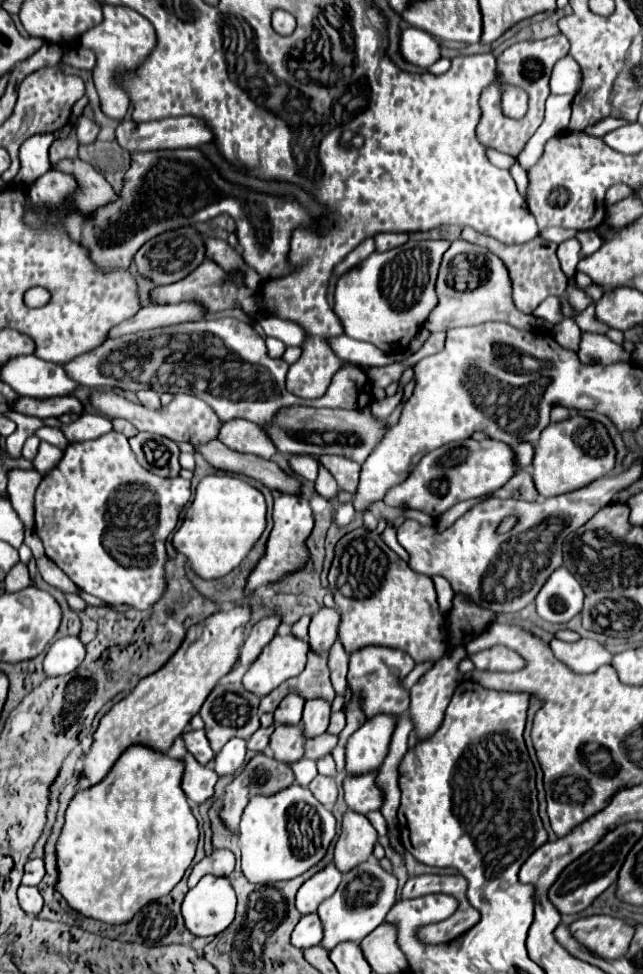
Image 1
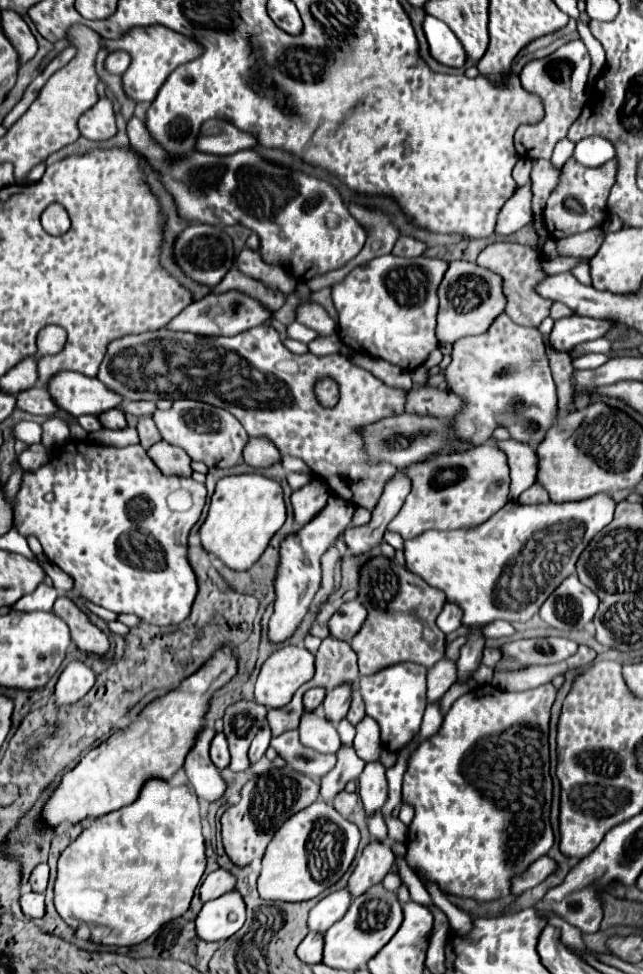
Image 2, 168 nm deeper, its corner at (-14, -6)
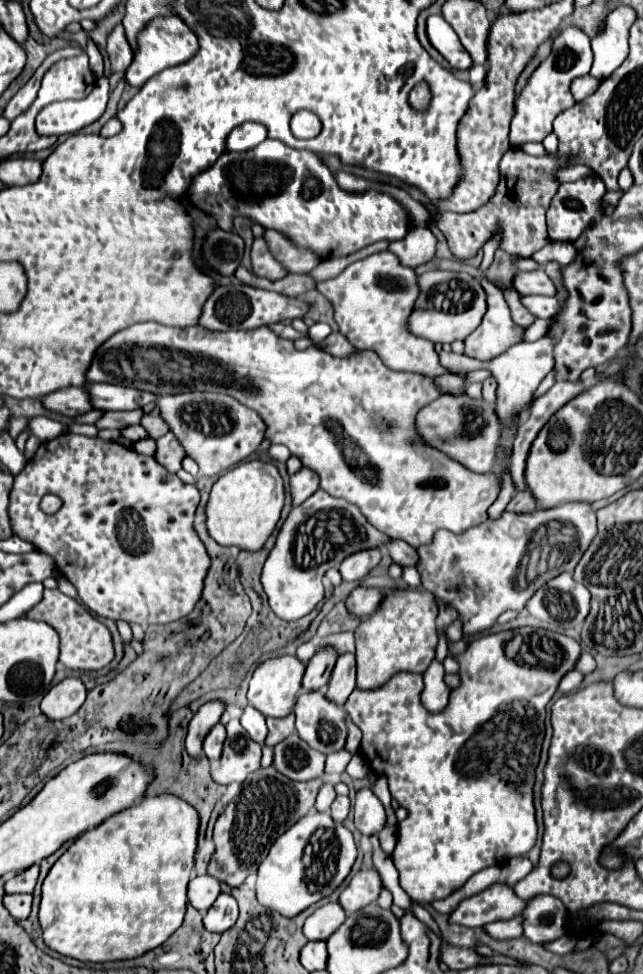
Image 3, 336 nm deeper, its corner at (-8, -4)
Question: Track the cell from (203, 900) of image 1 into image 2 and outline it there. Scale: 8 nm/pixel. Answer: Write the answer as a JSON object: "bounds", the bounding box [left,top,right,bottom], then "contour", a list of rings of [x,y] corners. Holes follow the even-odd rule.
{"bounds":[196,889,246,941],"contour":[[[234,889],[212,901],[206,901],[196,917],[196,933],[204,941],[226,941],[246,919],[242,895]]]}

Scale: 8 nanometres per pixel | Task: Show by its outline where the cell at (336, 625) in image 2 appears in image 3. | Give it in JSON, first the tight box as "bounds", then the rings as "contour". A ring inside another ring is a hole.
{"bounds":[346,587,384,617],"contour":[[[356,587],[350,597],[346,599],[346,605],[350,609],[350,613],[358,615],[358,617],[366,617],[372,615],[378,605],[384,599],[384,591],[376,589],[376,587]]]}

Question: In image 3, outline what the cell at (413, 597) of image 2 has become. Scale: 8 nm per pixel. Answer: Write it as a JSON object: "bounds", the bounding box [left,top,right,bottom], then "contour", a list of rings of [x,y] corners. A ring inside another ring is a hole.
{"bounds":[356,589,438,689],"contour":[[[400,589],[394,595],[388,595],[380,609],[370,615],[356,629],[356,687],[358,689],[378,689],[394,673],[424,673],[434,659],[438,645],[436,615],[438,609],[428,607],[428,597],[432,593],[420,593],[414,589]]]}

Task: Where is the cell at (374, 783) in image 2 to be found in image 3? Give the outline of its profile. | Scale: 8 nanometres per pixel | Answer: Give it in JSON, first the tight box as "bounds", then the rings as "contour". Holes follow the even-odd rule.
{"bounds":[354,789,386,837],"contour":[[[362,789],[356,793],[354,803],[354,823],[358,831],[366,837],[376,835],[386,825],[386,811],[380,803],[380,799],[372,793],[372,789]]]}

